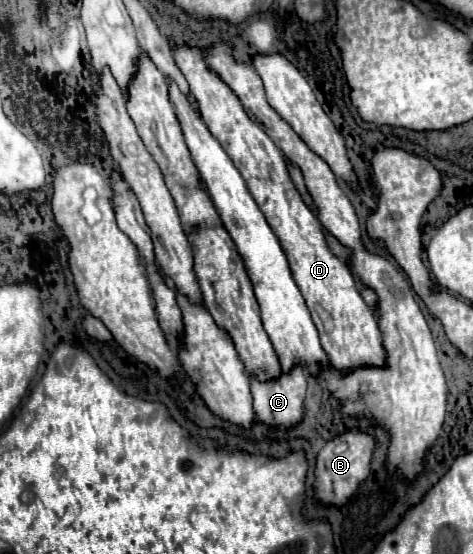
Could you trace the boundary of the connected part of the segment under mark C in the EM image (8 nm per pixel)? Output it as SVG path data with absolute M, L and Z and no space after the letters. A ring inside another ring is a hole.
M293 366L289 372L281 372L281 376L273 380L259 380L251 376L257 420L279 428L289 428L301 422L305 390L307 382L301 366Z

